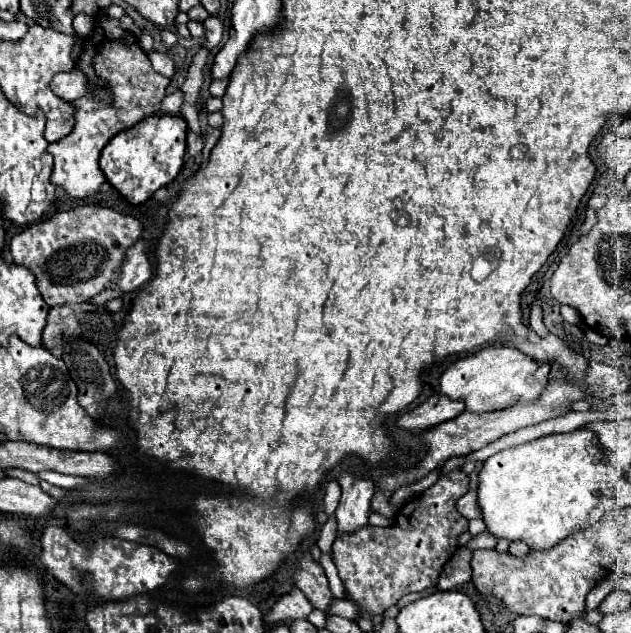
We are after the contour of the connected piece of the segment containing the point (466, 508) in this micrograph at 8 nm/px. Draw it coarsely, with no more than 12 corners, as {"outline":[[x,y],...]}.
{"outline":[[469,491],[457,501],[457,509],[467,519],[481,519],[477,493]]}

